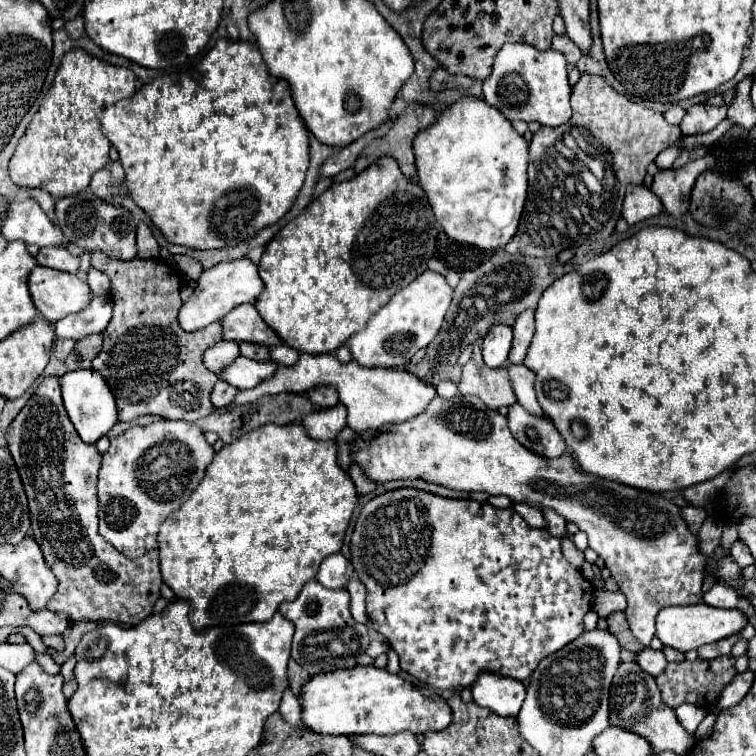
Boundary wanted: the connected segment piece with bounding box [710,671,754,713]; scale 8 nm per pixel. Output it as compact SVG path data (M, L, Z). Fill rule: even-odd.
M752 671L736 673L734 681L730 681L730 685L726 685L726 689L722 689L722 697L718 697L718 705L714 709L710 709L710 713L720 713L722 709L730 709L730 707L738 705L738 701L752 687L752 681L754 681L754 673Z

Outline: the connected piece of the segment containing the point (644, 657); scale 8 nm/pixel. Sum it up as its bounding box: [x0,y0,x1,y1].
[636,647,668,677]

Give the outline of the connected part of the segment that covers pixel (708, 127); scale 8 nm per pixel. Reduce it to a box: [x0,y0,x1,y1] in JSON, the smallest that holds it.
[680,103,726,135]

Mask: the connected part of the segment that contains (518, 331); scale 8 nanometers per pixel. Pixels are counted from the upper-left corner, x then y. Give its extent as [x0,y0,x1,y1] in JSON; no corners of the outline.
[510,309,534,363]

